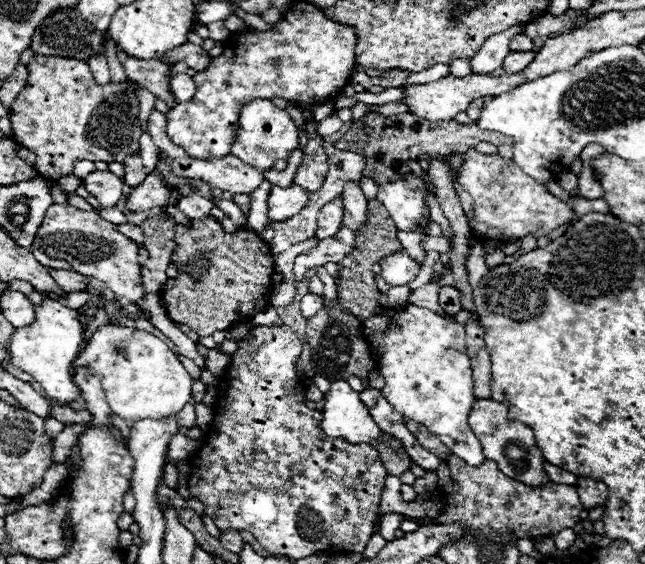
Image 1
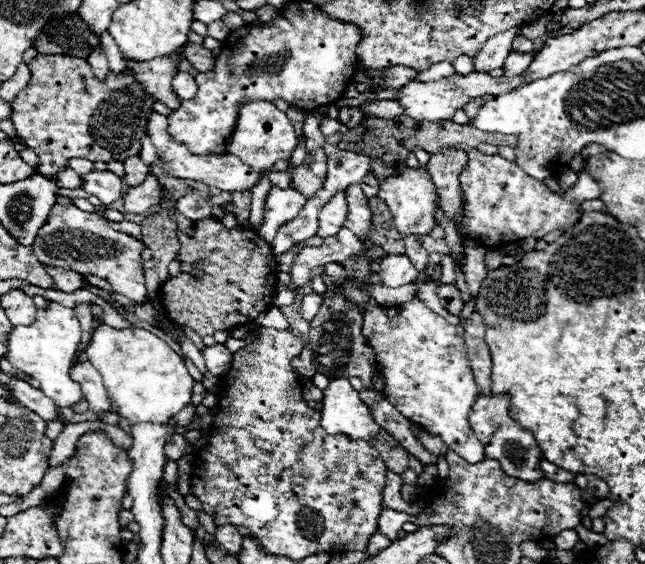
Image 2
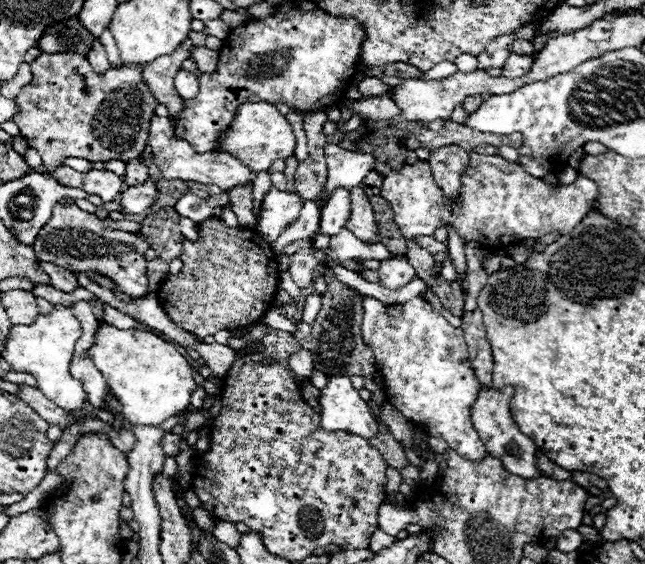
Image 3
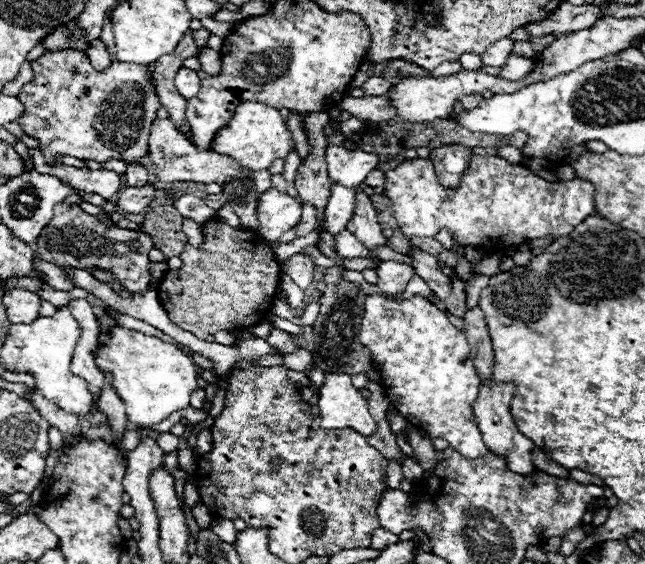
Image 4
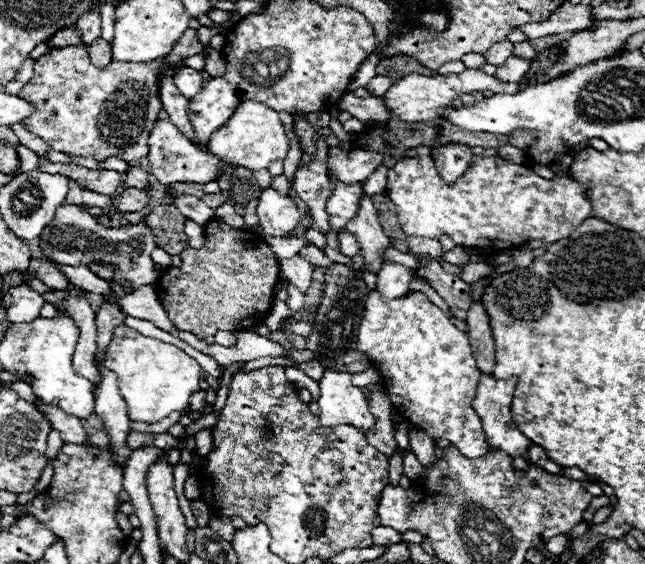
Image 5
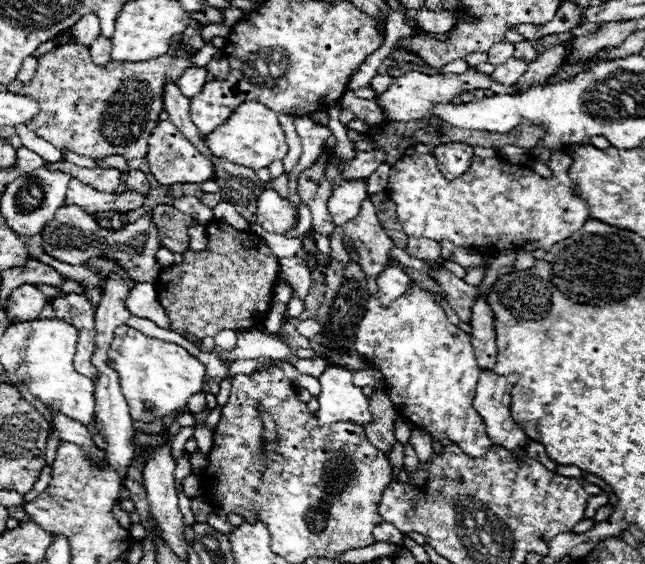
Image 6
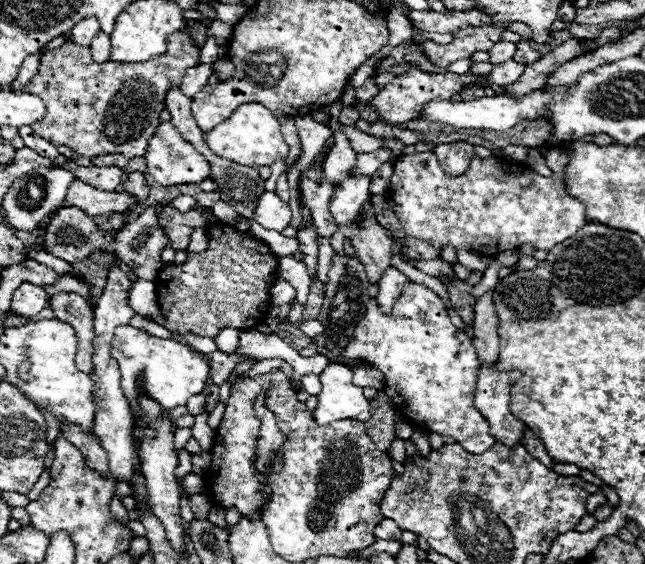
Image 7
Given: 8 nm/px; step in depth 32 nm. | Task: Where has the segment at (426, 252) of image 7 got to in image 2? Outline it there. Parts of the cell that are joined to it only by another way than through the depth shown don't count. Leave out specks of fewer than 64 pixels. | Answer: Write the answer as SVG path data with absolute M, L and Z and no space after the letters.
M422 236L422 246L424 246L428 252L440 252L440 254L448 254L448 252L450 252L446 240L436 240L436 238L432 238L432 236Z

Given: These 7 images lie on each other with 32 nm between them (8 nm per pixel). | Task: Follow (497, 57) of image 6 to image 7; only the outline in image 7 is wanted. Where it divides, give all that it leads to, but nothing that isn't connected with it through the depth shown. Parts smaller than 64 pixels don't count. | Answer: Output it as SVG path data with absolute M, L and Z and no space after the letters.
M498 42L496 46L492 46L492 50L488 52L490 54L490 64L500 64L500 62L506 62L514 56L516 52L516 44L514 42Z

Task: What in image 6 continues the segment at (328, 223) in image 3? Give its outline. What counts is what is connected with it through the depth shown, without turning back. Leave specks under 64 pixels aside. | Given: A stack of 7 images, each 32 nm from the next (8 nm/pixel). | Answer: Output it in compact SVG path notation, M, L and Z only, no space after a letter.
M330 162L326 166L326 178L334 188L332 198L328 200L328 212L332 214L332 222L338 228L358 216L360 204L368 196L366 194L366 180L346 182L340 178L340 172Z

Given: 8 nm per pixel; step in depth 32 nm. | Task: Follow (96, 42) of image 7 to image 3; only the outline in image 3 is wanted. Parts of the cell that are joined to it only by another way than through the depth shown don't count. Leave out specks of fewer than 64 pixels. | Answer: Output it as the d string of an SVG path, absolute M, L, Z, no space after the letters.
M96 40L96 42L92 44L92 50L88 52L86 58L88 58L92 70L96 70L98 74L104 74L104 72L110 68L110 62L108 62L108 58L106 58L106 50L104 50L104 46L100 44L100 40Z

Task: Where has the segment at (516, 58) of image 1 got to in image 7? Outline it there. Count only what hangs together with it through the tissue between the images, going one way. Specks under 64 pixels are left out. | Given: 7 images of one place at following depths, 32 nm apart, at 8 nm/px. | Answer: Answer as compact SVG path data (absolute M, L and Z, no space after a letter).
M508 60L508 62L502 62L500 66L494 66L494 70L486 78L498 86L510 86L520 78L522 72L524 72L524 66L520 66L520 62Z

